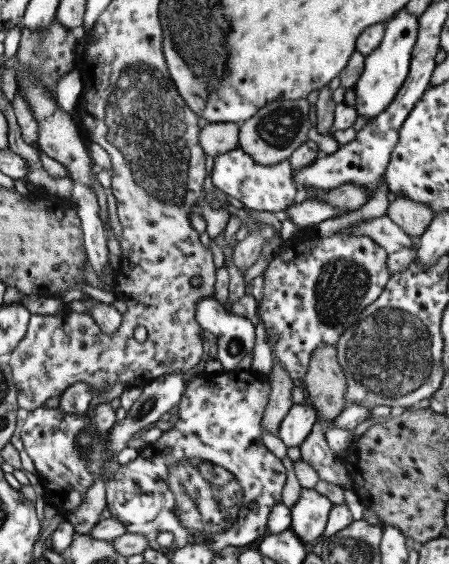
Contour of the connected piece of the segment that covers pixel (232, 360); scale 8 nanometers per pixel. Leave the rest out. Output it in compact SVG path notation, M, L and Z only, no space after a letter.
M213 298L201 299L196 303L196 321L202 330L216 335L217 359L223 370L234 370L242 358L253 351L255 325Z

